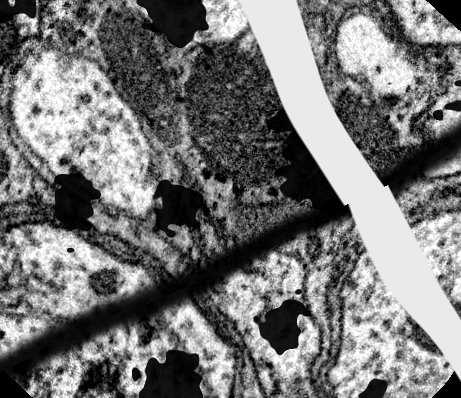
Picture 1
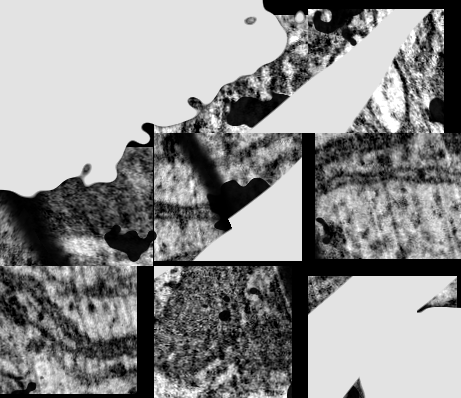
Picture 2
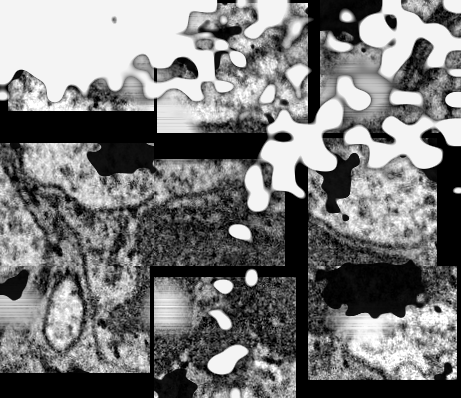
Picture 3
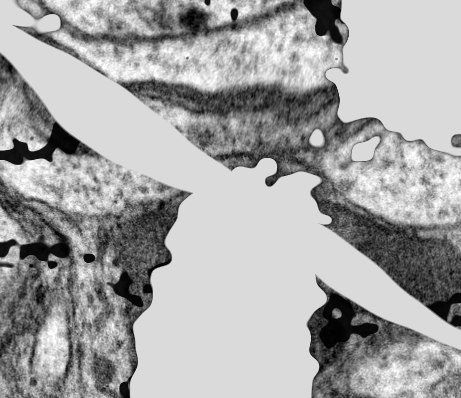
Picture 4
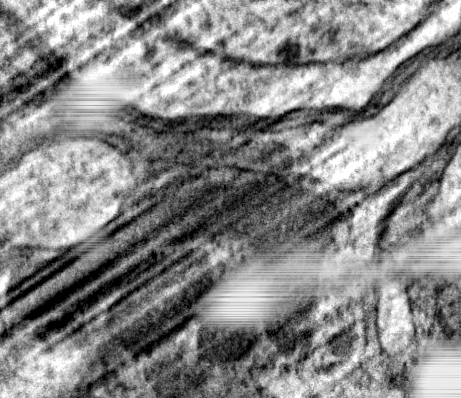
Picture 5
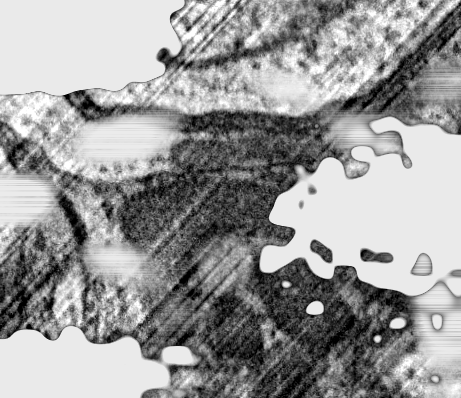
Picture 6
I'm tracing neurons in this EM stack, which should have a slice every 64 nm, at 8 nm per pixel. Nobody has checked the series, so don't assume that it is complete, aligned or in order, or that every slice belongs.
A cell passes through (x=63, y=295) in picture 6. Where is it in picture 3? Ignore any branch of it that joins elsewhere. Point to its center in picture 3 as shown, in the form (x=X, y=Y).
(x=64, y=324)

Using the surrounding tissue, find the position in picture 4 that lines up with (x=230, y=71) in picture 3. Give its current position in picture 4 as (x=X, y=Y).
(x=258, y=25)

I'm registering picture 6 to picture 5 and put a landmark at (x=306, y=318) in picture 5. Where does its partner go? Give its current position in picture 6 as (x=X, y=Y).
(x=154, y=318)

